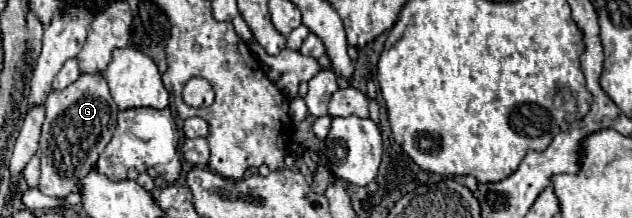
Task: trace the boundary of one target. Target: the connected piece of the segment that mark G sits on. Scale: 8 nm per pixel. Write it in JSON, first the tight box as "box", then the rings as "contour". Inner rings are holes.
{"box":[40,74,118,198],"contour":[[[80,74],[80,78],[64,88],[52,90],[46,100],[46,120],[40,136],[40,192],[52,198],[64,198],[76,192],[76,182],[84,178],[104,152],[116,130],[118,106],[108,92],[108,84],[102,74]]]}

